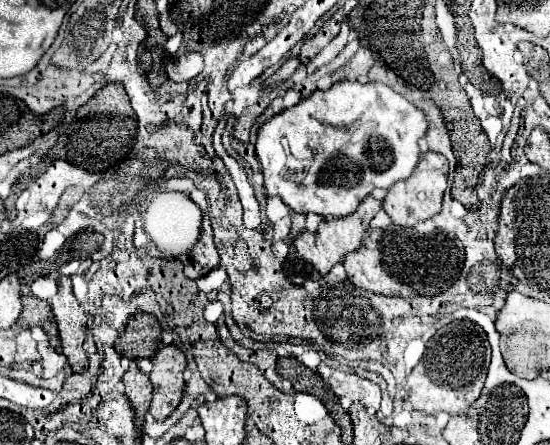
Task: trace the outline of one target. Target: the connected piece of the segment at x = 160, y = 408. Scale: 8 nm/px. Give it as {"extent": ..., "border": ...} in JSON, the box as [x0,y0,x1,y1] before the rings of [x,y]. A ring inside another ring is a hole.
{"extent":[149,345,187,421],"border":[[[167,345],[155,353],[151,371],[153,401],[149,413],[157,421],[167,419],[179,407],[185,389],[183,381],[185,367],[187,367],[185,355],[175,345]]]}

